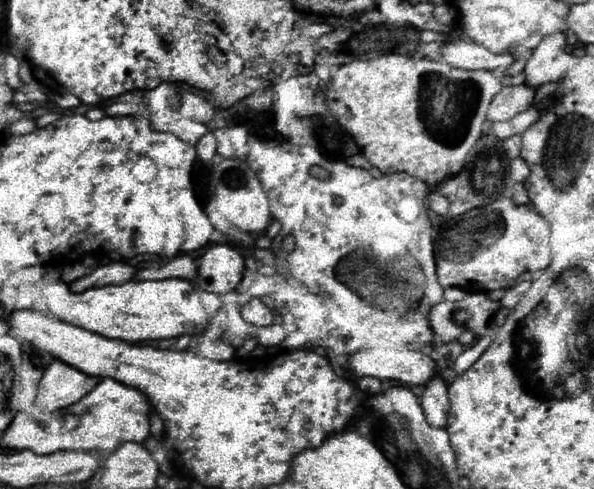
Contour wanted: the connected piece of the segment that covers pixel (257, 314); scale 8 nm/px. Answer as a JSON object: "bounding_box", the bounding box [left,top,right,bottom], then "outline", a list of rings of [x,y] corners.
{"bounding_box":[241,298,275,326],"outline":[[[259,298],[249,300],[247,304],[241,306],[241,314],[247,322],[255,324],[255,326],[269,326],[275,322],[275,314],[271,308],[267,308]]]}

